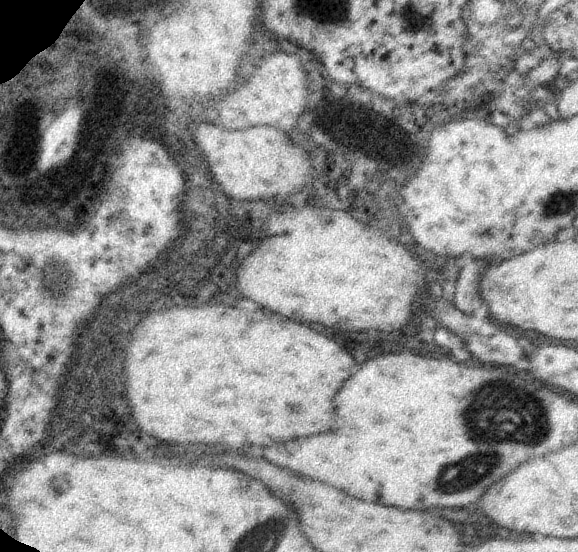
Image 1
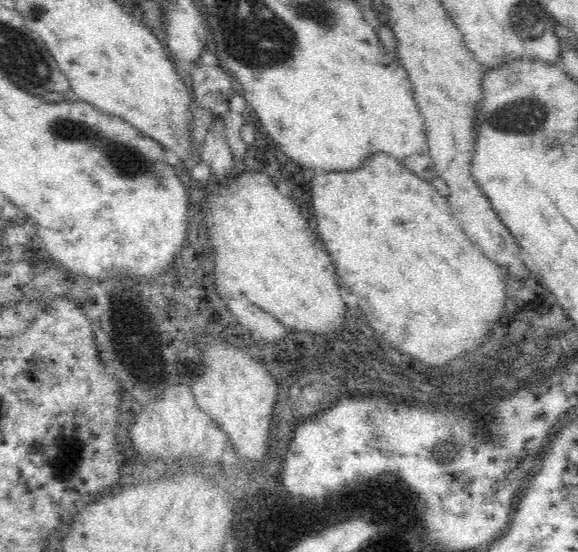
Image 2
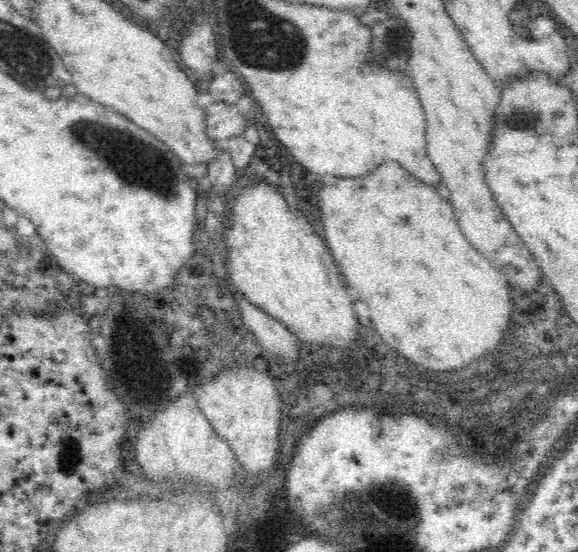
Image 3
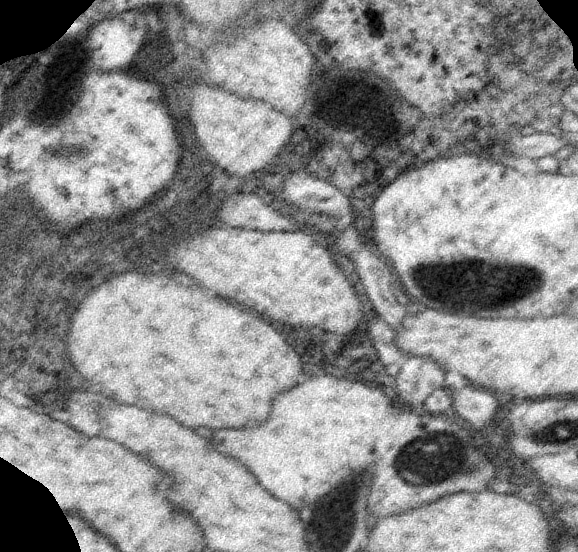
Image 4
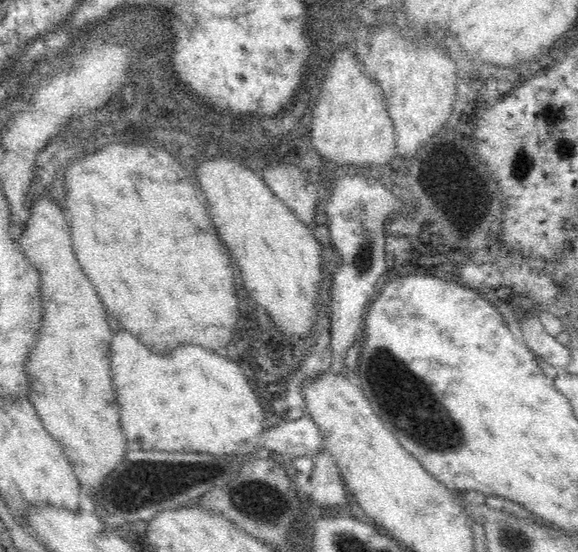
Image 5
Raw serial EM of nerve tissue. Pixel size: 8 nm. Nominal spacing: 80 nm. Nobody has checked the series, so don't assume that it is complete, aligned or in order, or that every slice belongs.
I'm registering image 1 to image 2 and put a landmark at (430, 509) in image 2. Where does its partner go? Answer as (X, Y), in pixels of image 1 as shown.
(22, 221)

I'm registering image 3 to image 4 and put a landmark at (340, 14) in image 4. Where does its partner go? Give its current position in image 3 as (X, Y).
(98, 462)

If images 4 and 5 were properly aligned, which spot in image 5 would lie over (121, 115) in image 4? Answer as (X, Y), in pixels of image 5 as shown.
(278, 44)

